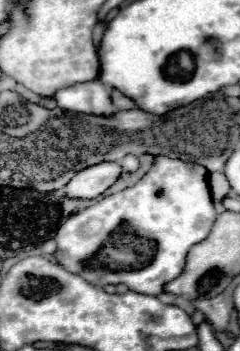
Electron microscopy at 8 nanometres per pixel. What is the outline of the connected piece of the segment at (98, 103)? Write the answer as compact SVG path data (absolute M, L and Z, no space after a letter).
M100 80L82 82L78 86L58 90L58 94L54 94L54 100L58 102L60 108L70 108L72 112L82 112L82 114L110 116L116 112L108 96L108 88Z

